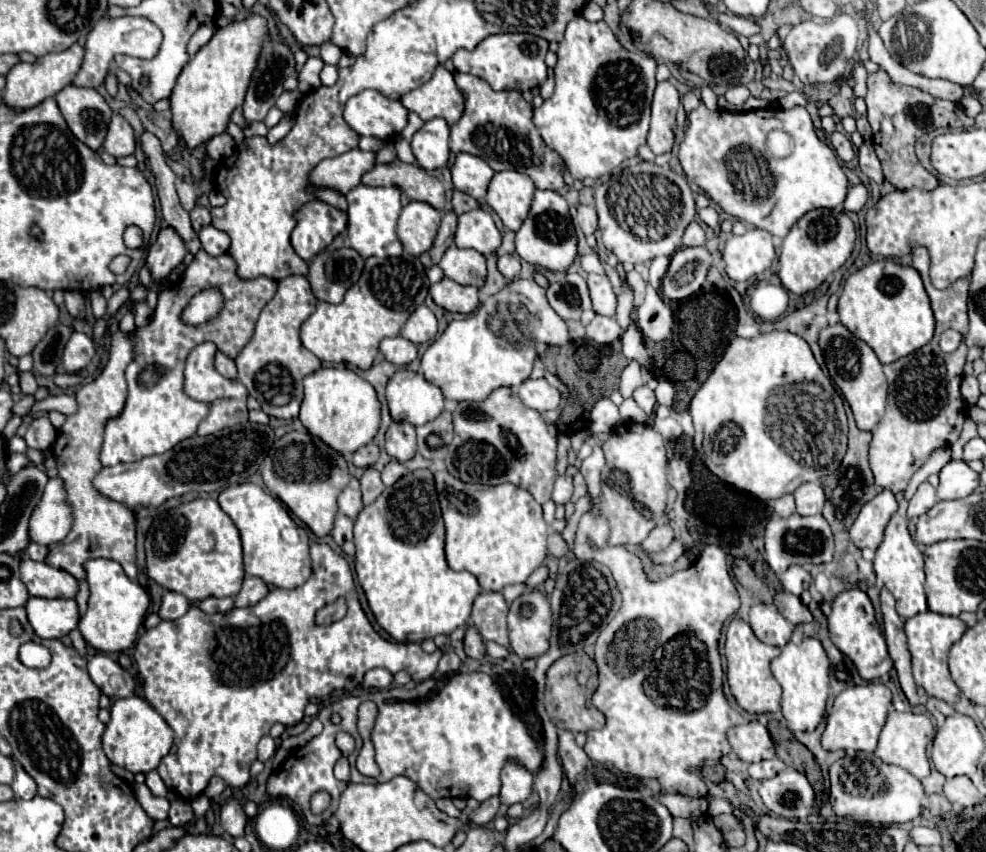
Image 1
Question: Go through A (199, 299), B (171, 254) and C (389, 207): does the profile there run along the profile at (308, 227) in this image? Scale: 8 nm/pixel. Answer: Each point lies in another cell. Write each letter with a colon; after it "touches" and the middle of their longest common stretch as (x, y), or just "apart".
A: apart
B: apart
C: touches (347, 221)

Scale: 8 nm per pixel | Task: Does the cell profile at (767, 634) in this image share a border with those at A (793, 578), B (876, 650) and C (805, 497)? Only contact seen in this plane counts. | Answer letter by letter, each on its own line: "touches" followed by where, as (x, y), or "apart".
A: apart
B: apart
C: apart

